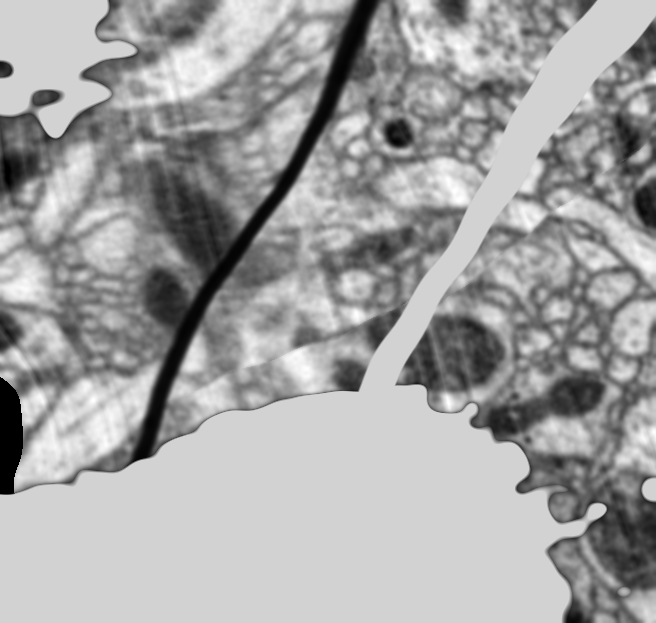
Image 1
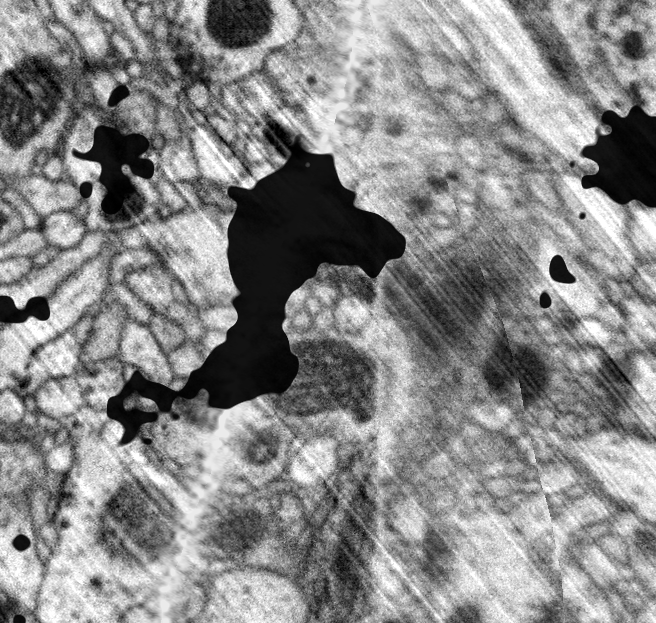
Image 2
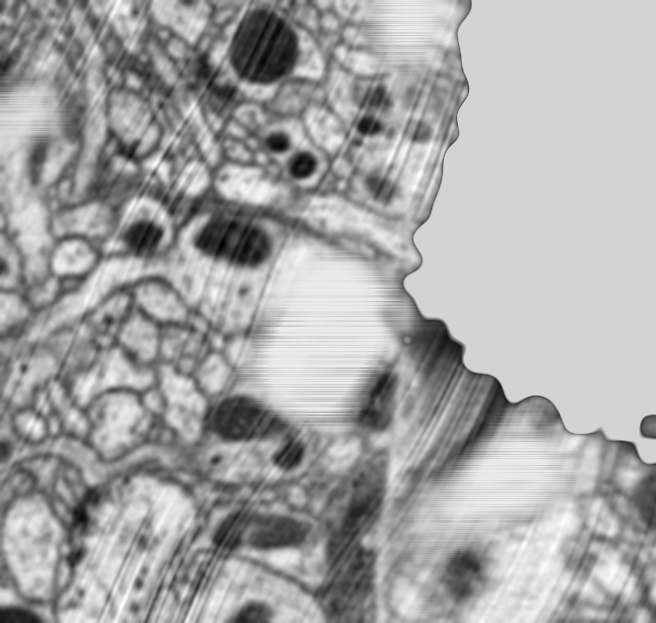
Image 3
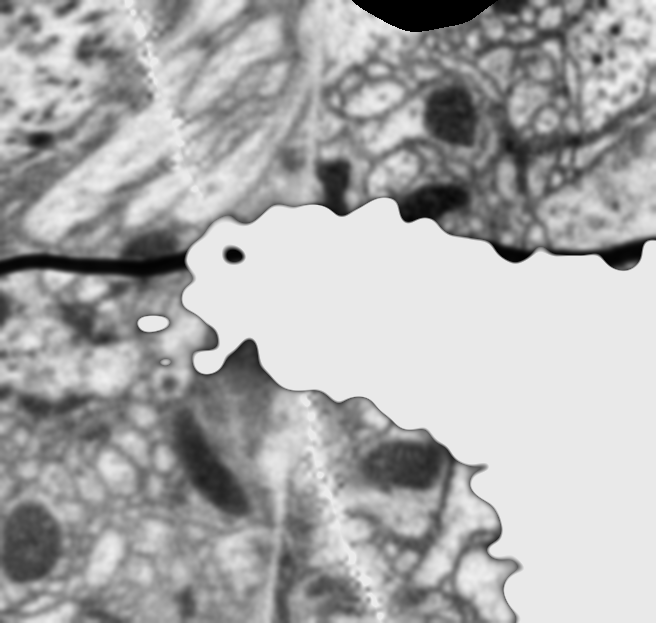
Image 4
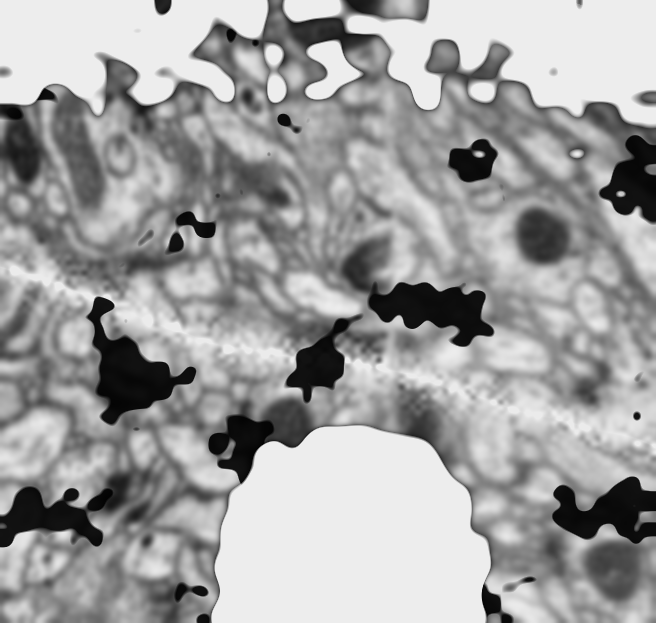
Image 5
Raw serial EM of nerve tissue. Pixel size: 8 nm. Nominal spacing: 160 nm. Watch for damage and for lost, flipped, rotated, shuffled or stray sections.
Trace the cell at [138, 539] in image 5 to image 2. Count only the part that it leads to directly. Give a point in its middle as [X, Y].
[118, 518]

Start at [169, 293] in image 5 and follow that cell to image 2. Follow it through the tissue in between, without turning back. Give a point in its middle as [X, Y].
[44, 197]

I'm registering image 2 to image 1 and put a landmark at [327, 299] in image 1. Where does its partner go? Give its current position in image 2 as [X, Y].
[358, 319]

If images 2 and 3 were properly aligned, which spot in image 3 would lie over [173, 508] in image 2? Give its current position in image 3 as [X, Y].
[176, 521]

